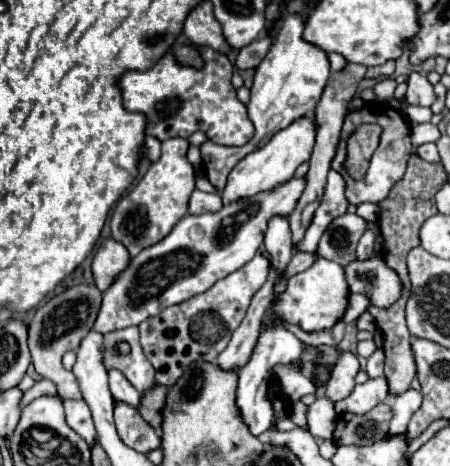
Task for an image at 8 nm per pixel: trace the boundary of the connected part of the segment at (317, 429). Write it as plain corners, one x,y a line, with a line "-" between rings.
317,398
311,406
307,406
307,426
315,438
331,438
335,430
335,410
327,398

